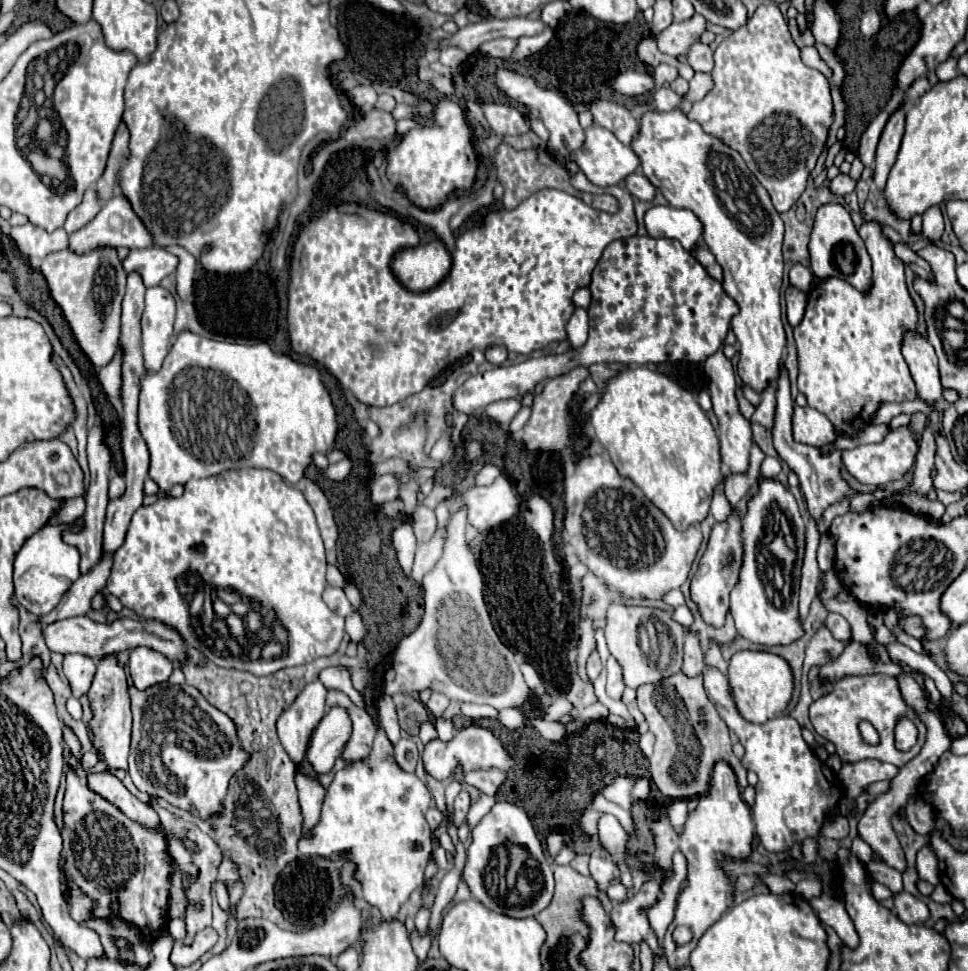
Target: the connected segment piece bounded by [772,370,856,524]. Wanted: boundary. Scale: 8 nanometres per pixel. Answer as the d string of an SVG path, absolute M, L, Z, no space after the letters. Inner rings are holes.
M782 370L780 380L776 384L776 400L778 400L776 424L774 424L774 430L772 430L774 448L780 454L780 458L790 466L790 470L796 472L796 476L800 480L800 488L802 488L804 498L806 498L808 514L818 524L826 508L830 508L832 504L838 504L846 496L856 496L856 490L844 480L844 476L840 472L842 470L842 450L836 448L830 454L824 454L822 448L818 448L818 446L798 444L794 440L794 436L792 436L792 408L794 408L794 402L790 398L790 382L788 382L786 370Z

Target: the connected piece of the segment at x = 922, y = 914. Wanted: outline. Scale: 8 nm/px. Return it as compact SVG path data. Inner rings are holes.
M904 890L894 894L894 910L906 924L922 924L928 918L928 906Z

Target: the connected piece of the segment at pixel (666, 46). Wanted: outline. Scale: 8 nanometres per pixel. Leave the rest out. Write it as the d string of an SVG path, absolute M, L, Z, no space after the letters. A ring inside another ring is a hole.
M694 14L692 20L680 24L674 22L664 32L658 34L658 50L674 58L686 56L690 46L700 40L704 30L706 30L706 20L700 14Z

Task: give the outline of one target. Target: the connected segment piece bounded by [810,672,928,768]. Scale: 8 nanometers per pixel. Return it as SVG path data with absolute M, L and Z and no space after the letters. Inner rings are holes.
M878 672L876 674L864 674L864 676L842 676L838 680L832 680L832 690L812 702L810 722L822 738L836 744L836 754L842 760L856 762L856 760L864 760L864 758L876 758L882 762L896 764L898 768L902 768L906 762L910 762L914 756L920 754L920 750L926 742L926 732L928 732L926 724L920 720L920 714L912 706L908 706L906 700L902 698L898 678L878 674ZM892 716L912 716L914 724L920 730L916 746L910 748L908 752L900 752L892 742ZM862 720L870 722L878 730L878 734L880 734L878 744L868 744L862 738L860 728L858 728Z

